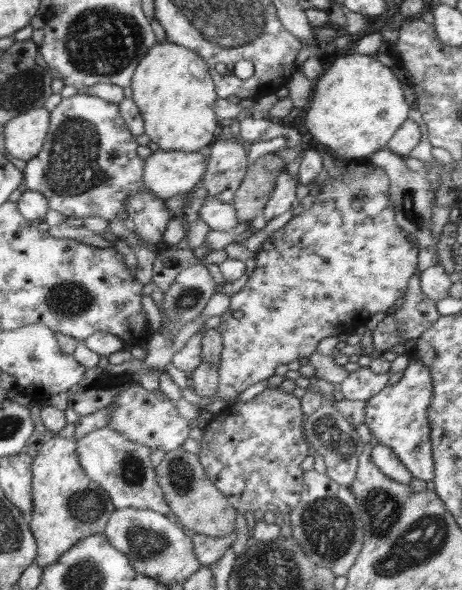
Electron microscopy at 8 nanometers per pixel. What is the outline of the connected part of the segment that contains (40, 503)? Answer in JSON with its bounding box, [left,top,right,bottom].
[29,435,115,568]

